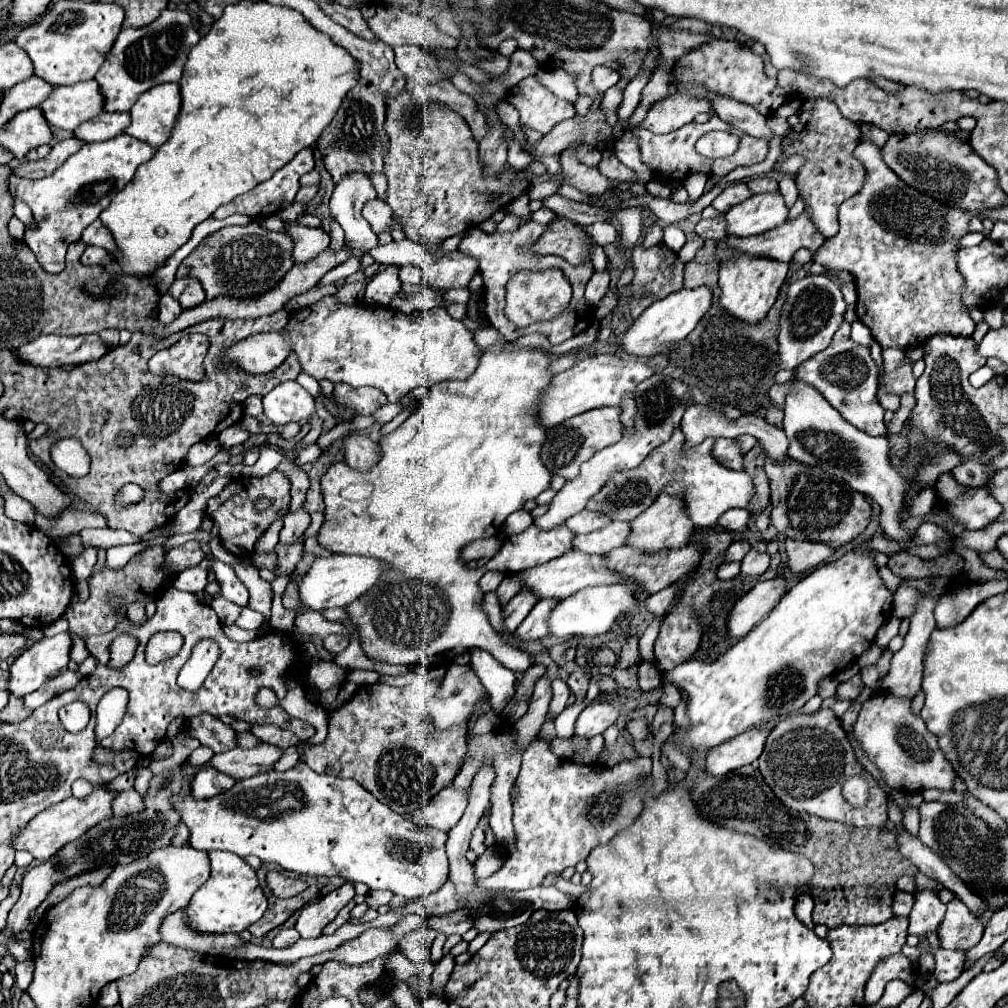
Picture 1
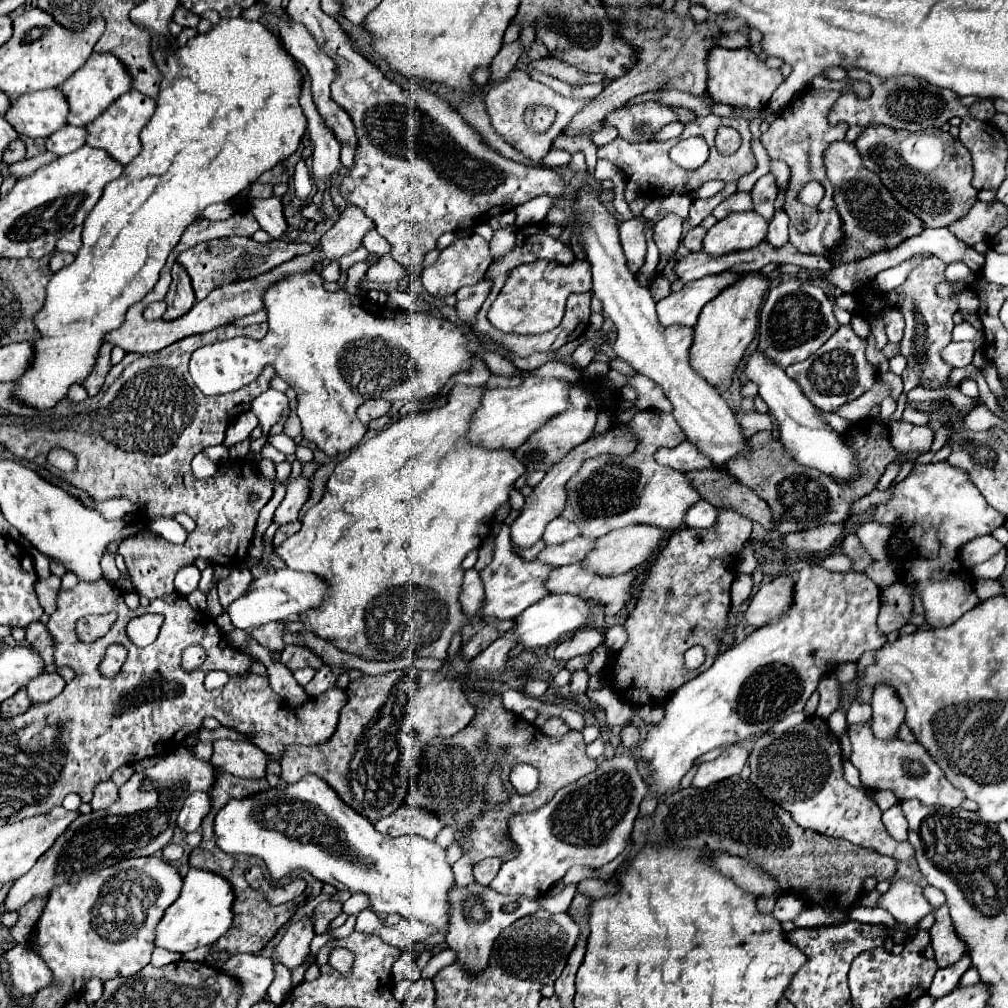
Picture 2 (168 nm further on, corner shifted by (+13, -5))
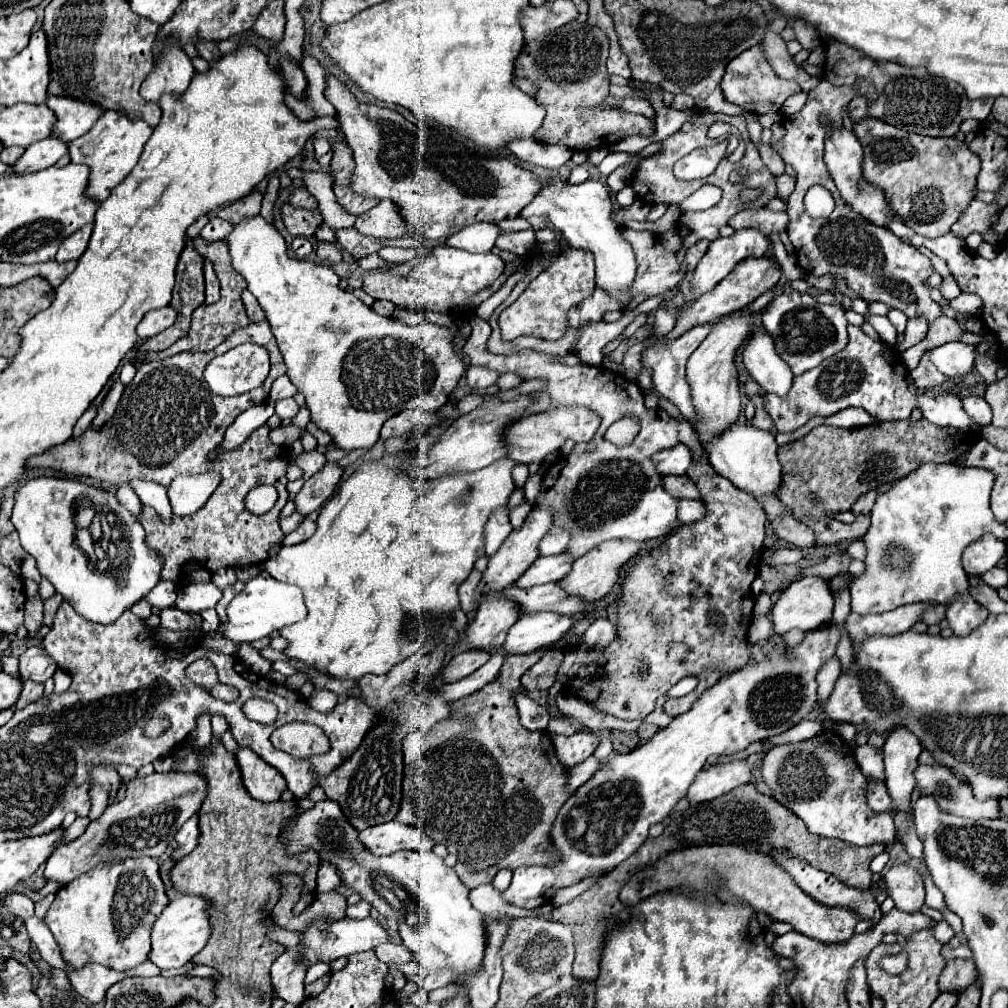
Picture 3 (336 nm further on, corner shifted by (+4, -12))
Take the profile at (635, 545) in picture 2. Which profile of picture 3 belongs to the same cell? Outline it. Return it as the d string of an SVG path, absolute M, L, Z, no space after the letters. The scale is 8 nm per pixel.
M610 540L610 542L604 542L600 546L594 546L588 554L584 554L582 558L574 560L570 574L566 578L562 578L560 584L566 590L566 594L570 594L574 598L584 598L586 602L598 602L612 590L612 586L620 578L618 576L620 568L634 554L638 554L640 548L642 548L642 542L630 542L630 540Z

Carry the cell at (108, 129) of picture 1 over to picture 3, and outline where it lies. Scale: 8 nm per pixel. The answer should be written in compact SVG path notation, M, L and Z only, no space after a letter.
M44 138L26 148L26 152L14 162L14 174L32 174L54 166L64 154L68 154L68 144L54 138Z

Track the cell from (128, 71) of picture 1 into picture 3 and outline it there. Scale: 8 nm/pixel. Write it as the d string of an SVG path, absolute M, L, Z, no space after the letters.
M48 96L46 106L56 114L56 124L50 136L64 142L72 142L86 134L100 114L104 114L104 110L98 110L98 106L86 106L86 102L74 102L74 98Z

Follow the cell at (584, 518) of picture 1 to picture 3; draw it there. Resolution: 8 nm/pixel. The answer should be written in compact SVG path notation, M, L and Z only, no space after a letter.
M552 526L550 532L546 534L546 538L542 538L542 542L538 546L538 552L540 552L540 556L562 554L568 546L568 540L570 540L570 534L566 534L566 530L562 530L558 526Z

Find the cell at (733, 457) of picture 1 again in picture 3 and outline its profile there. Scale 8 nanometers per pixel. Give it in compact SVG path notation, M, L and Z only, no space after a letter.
M676 444L674 448L660 450L660 452L652 454L650 458L656 464L658 474L662 474L662 476L666 476L666 474L684 474L684 470L688 470L690 464L692 464L690 450L684 444Z

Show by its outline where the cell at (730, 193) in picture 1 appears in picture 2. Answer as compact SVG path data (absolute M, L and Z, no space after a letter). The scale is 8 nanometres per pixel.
M733 193L731 197L727 197L725 201L721 201L715 209L713 209L713 217L715 219L723 219L725 215L729 213L735 213L735 211L749 211L753 209L753 203L751 203L751 195L749 193Z

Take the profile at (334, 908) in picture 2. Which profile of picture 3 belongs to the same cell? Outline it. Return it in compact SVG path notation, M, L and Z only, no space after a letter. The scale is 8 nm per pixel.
M338 890L332 892L324 892L324 894L316 894L314 902L296 916L296 928L294 930L302 930L306 928L306 924L310 920L314 920L316 916L328 916L328 918L344 918L346 916L346 906L344 906L344 896Z

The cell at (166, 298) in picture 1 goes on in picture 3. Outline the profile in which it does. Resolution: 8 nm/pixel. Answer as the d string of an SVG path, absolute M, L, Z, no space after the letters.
M172 306L158 308L158 310L152 310L150 314L146 314L146 318L136 326L136 334L140 340L150 340L156 334L160 334L162 330L170 328L174 322L176 322L176 310Z

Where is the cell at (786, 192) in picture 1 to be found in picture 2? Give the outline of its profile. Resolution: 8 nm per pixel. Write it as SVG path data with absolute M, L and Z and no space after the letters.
M771 161L771 175L777 181L779 193L783 193L787 189L787 183L789 183L789 167L781 161Z

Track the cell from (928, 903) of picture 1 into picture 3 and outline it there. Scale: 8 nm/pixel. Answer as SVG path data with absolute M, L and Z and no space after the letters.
M896 864L888 868L882 876L888 896L894 900L898 910L904 912L918 912L924 904L924 882L922 876L906 866L906 864Z

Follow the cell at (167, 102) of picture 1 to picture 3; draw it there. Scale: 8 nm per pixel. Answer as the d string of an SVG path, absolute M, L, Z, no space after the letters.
M110 110L110 112L104 112L96 120L96 124L90 128L90 132L86 132L78 140L70 142L68 144L70 162L90 166L86 196L92 198L94 202L102 204L108 198L108 194L112 192L112 188L118 186L130 174L130 170L138 164L138 158L142 154L146 140L150 138L150 134L152 134L152 128L146 126L146 122L130 122L130 118L126 120L124 114L118 116L118 114L114 114L114 110Z

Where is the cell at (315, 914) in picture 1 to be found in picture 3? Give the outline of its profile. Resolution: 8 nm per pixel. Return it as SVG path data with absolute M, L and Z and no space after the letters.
M298 948L286 950L270 968L270 982L278 998L300 1004L304 1000L304 974L306 968L294 964L294 956L298 954Z

